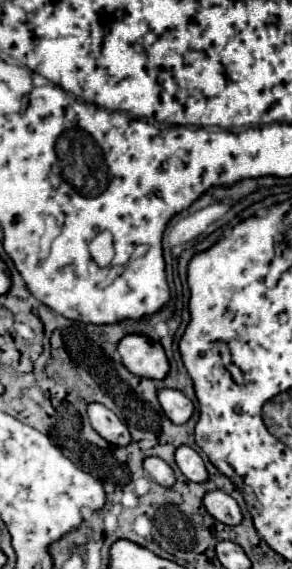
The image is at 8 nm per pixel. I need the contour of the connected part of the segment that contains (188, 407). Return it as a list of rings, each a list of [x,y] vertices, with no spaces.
[[[161,389],[157,393],[157,397],[159,397],[159,403],[161,403],[165,415],[173,423],[181,425],[181,423],[185,423],[191,417],[193,403],[181,391],[177,391],[177,389]]]

